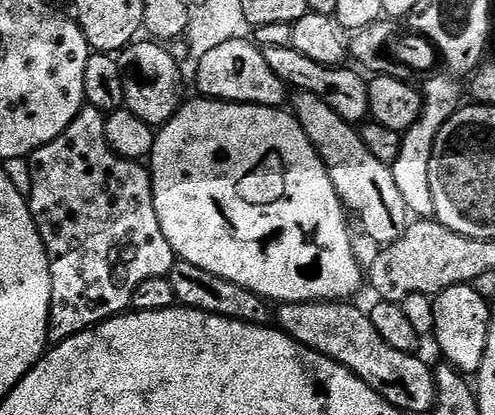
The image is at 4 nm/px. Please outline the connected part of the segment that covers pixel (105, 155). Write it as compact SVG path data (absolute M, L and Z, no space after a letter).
M87 105L84 106L78 113L78 117L74 117L74 121L58 138L37 149L27 160L28 167L32 170L32 195L30 191L27 196L28 208L32 210L32 219L36 222L36 228L44 242L52 274L52 308L48 318L48 341L52 345L66 341L83 331L89 331L92 327L105 323L108 319L116 318L117 315L125 314L131 308L134 289L138 289L138 285L142 285L142 281L146 281L150 277L171 276L178 262L170 241L166 241L166 237L162 233L162 225L158 225L158 213L154 209L152 176L149 168L143 162L135 159L121 159L112 152L106 141L105 118L105 112Z

